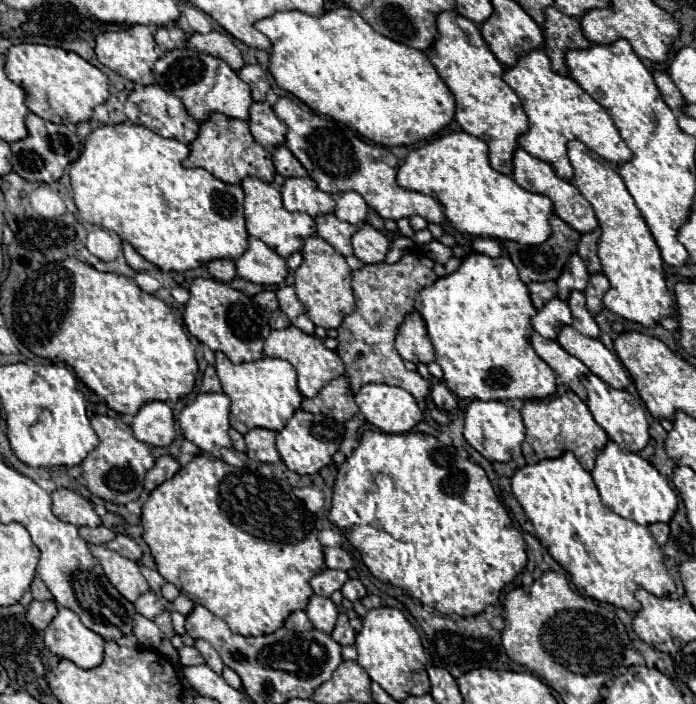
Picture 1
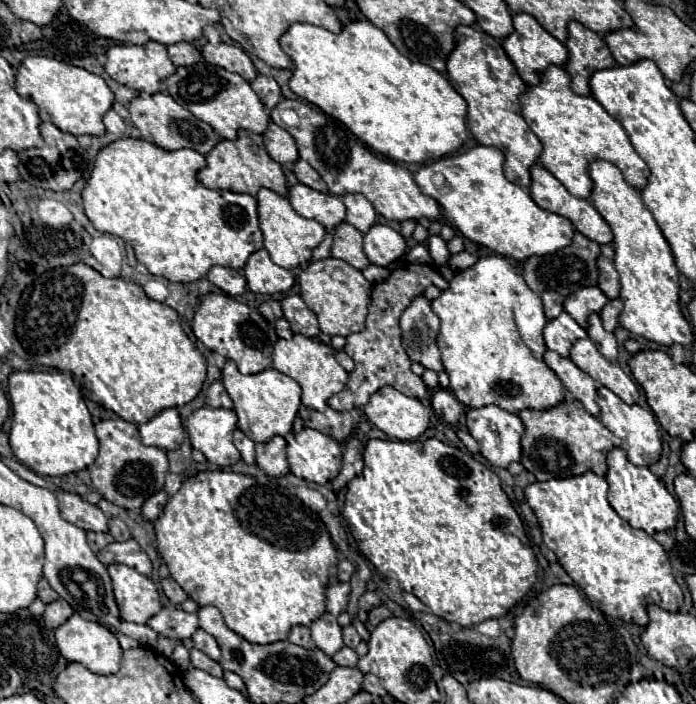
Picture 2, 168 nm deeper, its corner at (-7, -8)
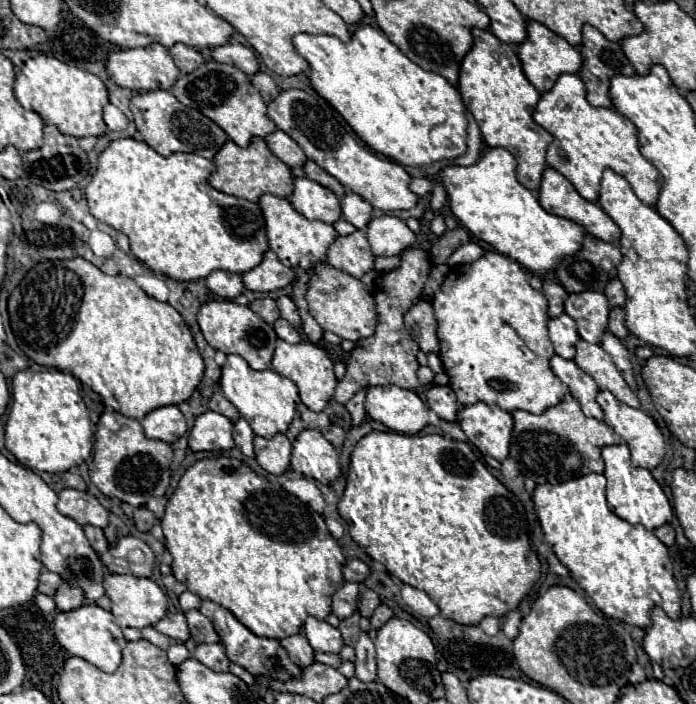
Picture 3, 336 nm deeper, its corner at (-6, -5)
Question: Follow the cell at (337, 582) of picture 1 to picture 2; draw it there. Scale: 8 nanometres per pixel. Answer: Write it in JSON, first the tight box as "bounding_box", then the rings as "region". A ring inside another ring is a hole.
{"bounding_box":[325,582,349,616],"region":[[[337,582],[325,588],[325,598],[327,598],[327,612],[333,616],[339,616],[349,600],[349,582]]]}

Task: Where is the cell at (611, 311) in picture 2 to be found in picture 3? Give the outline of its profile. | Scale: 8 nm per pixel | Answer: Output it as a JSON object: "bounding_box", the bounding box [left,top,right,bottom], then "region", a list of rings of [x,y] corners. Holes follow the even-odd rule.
{"bounding_box":[608,307,628,341],"region":[[[620,307],[610,309],[608,331],[610,331],[612,335],[616,335],[620,341],[626,341],[626,337],[628,337],[628,329],[626,329],[626,313],[624,313],[624,309],[620,309]]]}

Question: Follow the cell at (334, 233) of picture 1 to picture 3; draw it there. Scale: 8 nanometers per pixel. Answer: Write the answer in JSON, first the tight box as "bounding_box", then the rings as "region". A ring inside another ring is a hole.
{"bounding_box":[328,231,374,279],"region":[[[364,231],[338,237],[328,249],[328,263],[356,279],[374,269],[374,253],[366,241]]]}

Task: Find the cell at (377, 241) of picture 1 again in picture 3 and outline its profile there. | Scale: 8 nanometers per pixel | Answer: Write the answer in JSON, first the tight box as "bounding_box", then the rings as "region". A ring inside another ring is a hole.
{"bounding_box":[366,215,416,255],"region":[[[394,215],[374,217],[366,227],[366,237],[374,255],[400,255],[416,241],[408,225]]]}

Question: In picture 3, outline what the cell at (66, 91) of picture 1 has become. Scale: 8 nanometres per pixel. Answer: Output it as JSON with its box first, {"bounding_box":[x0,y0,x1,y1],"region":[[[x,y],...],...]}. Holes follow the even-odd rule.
{"bounding_box":[14,57,108,137],"region":[[[34,57],[24,63],[16,75],[14,95],[24,109],[36,111],[44,123],[58,127],[60,133],[72,137],[100,137],[106,133],[106,123],[102,119],[102,107],[108,103],[106,85],[83,68],[66,65],[56,57]]]}

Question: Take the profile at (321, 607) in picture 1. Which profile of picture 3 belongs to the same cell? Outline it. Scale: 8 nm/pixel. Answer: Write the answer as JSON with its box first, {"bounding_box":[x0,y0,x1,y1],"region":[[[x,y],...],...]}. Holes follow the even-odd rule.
{"bounding_box":[304,617,344,653],"region":[[[308,617],[304,621],[304,635],[314,651],[340,653],[340,649],[344,645],[340,631],[332,625],[328,625],[326,621],[316,619],[316,617]]]}

